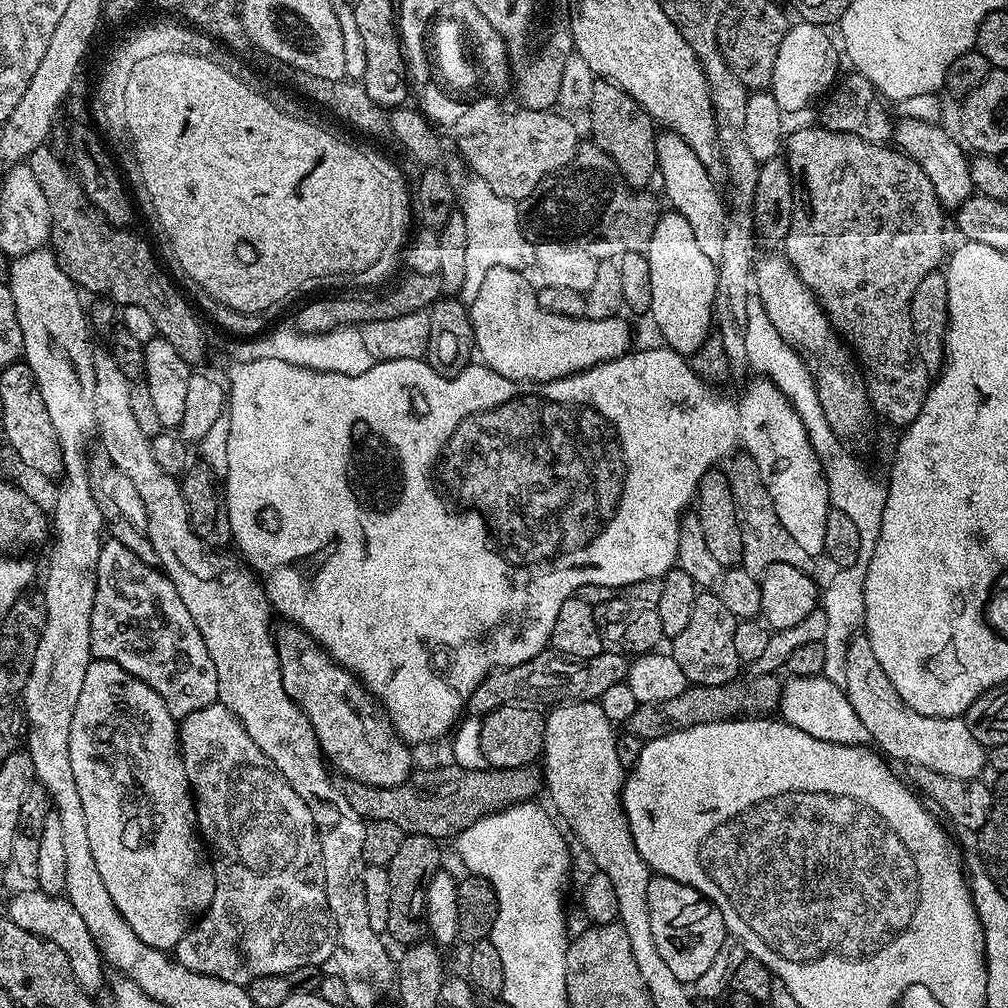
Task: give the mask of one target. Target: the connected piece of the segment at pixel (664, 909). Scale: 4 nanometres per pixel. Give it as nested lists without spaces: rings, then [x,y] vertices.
[[[653,875],[648,882],[646,890],[646,902],[650,902],[650,931],[654,933],[654,946],[658,946],[658,954],[662,954],[662,962],[670,966],[674,978],[685,982],[695,982],[702,978],[702,973],[710,967],[710,962],[722,950],[726,939],[724,919],[720,911],[704,897],[699,887],[691,888],[691,883],[683,879],[675,880],[669,876]]]

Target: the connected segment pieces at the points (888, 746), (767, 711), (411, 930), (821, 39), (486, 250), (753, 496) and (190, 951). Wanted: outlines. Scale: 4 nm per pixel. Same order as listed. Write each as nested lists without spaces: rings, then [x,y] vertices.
[[[863,634],[853,636],[848,644],[848,665],[843,689],[848,695],[850,706],[854,706],[854,714],[862,718],[862,726],[866,726],[869,741],[885,757],[893,756],[901,760],[904,766],[930,766],[930,770],[938,770],[938,774],[967,780],[977,779],[981,775],[980,771],[986,768],[986,749],[978,742],[978,738],[974,738],[974,734],[970,734],[967,719],[960,716],[934,718],[914,710],[898,694],[898,690],[890,686],[886,670],[882,670],[878,658],[874,658],[874,650]]]
[[[762,674],[749,675],[748,680],[744,679],[737,678],[722,686],[693,684],[682,694],[678,694],[678,698],[669,698],[667,702],[637,704],[634,714],[627,722],[627,731],[647,742],[690,726],[702,726],[723,720],[771,717],[780,706],[781,677],[776,674]]]
[[[405,835],[402,846],[398,846],[398,854],[388,864],[390,874],[390,918],[387,935],[393,936],[400,946],[421,943],[426,936],[426,890],[436,872],[441,871],[441,845],[429,836]]]
[[[796,22],[782,38],[782,46],[778,46],[771,87],[781,88],[784,92],[796,91],[796,104],[800,108],[810,107],[812,100],[819,101],[838,80],[836,71],[840,68],[841,57],[838,55],[837,45],[835,48],[831,38],[824,32],[827,31],[819,24]]]
[[[471,178],[458,192],[458,212],[466,222],[466,282],[462,282],[459,299],[471,302],[482,286],[482,278],[495,268],[528,270],[536,263],[533,241],[520,229],[520,210],[513,201],[502,198],[478,178]]]
[[[737,454],[731,457],[726,471],[730,482],[730,494],[734,494],[734,506],[738,510],[738,526],[742,526],[740,559],[742,567],[757,578],[778,562],[786,562],[786,566],[798,566],[798,570],[809,574],[815,573],[813,553],[802,550],[800,545],[794,542],[794,538],[786,534],[786,526],[778,522],[778,510],[774,510],[774,498],[770,498],[770,490],[765,486],[758,466],[753,460],[747,454]]]
[[[219,702],[206,706],[202,710],[194,710],[194,714],[183,717],[178,724],[180,737],[180,753],[186,766],[188,786],[192,789],[192,799],[196,805],[196,823],[203,843],[210,849],[212,869],[216,872],[216,889],[210,906],[193,923],[192,927],[174,949],[174,959],[186,970],[194,970],[198,974],[206,974],[218,978],[222,982],[234,982],[235,984],[250,985],[263,976],[285,976],[287,972],[293,972],[299,968],[315,968],[324,966],[324,963],[333,959],[336,951],[336,924],[332,921],[330,906],[326,902],[326,886],[324,885],[324,867],[322,866],[322,846],[320,835],[316,829],[314,818],[302,798],[294,794],[294,786],[282,778],[280,771],[254,746],[254,738],[246,734],[242,722],[230,711],[225,704]]]

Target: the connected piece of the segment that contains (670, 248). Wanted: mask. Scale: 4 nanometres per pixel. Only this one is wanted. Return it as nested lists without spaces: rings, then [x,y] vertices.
[[[668,210],[661,215],[660,221],[654,226],[654,234],[650,234],[650,242],[646,249],[650,262],[650,286],[652,287],[652,311],[650,319],[656,323],[660,336],[667,347],[688,358],[696,352],[708,334],[713,331],[714,321],[712,307],[714,306],[714,290],[716,289],[717,261],[706,258],[704,251],[697,245],[697,239],[690,230],[690,225],[682,214]]]

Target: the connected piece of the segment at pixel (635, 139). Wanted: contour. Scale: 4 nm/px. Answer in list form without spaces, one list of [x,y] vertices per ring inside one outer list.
[[[597,79],[590,106],[586,110],[592,127],[591,143],[596,144],[612,159],[621,180],[633,190],[644,190],[657,175],[656,139],[658,128],[645,108],[640,107],[626,90],[609,80]]]

